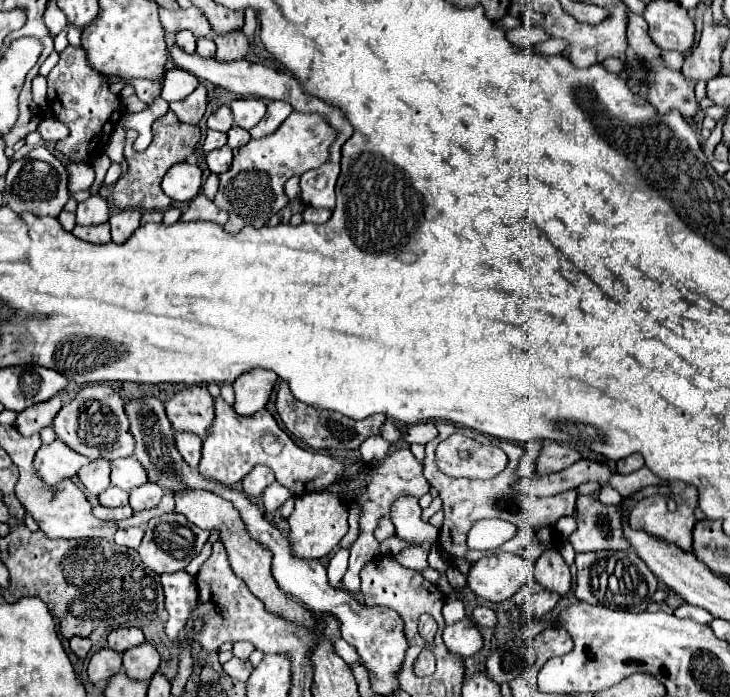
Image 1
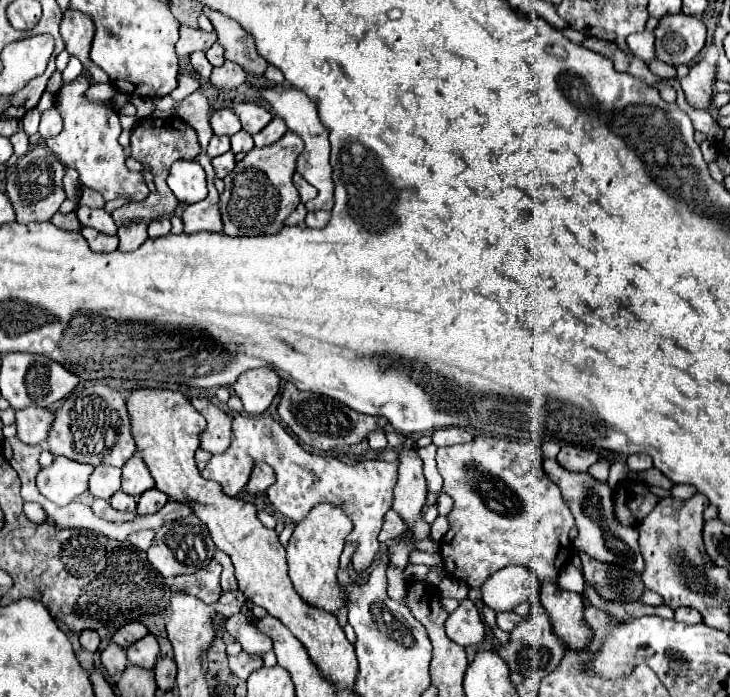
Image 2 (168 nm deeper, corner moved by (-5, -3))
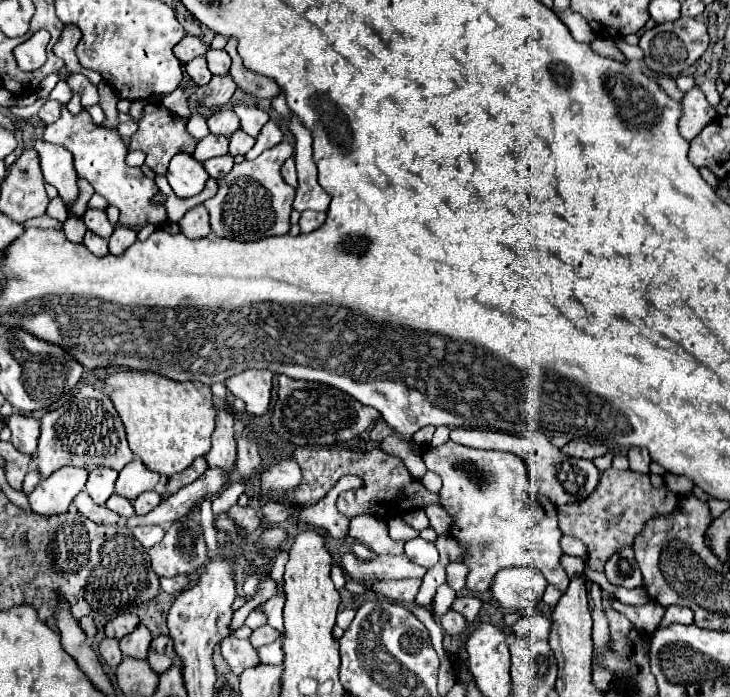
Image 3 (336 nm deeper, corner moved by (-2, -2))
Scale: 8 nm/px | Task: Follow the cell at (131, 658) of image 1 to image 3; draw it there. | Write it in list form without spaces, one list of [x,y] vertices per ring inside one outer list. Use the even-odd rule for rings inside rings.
[[[139,624],[131,634],[127,634],[121,640],[121,652],[123,652],[123,656],[145,660],[147,658],[147,648],[149,648],[151,640],[153,640],[151,632],[143,624]]]

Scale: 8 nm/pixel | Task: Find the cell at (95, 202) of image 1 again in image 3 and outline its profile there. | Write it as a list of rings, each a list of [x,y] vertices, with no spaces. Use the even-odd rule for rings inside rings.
[[[89,208],[89,212],[85,212],[85,216],[83,216],[83,222],[85,222],[85,226],[87,226],[91,232],[95,232],[95,234],[101,236],[101,238],[109,238],[111,232],[113,232],[113,228],[115,228],[115,226],[107,220],[105,210],[93,210],[93,208]]]

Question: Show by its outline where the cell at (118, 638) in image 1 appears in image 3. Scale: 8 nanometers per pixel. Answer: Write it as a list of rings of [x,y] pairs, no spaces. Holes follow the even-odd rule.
[[[121,614],[121,616],[117,616],[117,618],[113,618],[113,620],[109,620],[109,622],[105,624],[105,634],[107,634],[109,638],[121,640],[121,638],[127,636],[129,632],[133,632],[133,628],[135,628],[137,624],[139,624],[137,614]]]

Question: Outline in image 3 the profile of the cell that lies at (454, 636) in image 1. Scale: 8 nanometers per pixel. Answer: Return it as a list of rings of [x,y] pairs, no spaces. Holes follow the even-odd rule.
[[[447,610],[443,616],[441,616],[441,628],[447,632],[447,634],[453,634],[453,636],[461,636],[465,632],[465,618],[455,612],[455,610]]]

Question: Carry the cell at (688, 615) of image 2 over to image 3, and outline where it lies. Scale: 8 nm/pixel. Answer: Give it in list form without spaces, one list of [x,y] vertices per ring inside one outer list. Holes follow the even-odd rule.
[[[669,606],[659,626],[669,626],[669,624],[693,624],[693,610],[685,606]]]

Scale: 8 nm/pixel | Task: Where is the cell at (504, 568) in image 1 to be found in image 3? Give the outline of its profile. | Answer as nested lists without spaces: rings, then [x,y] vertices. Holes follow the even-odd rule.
[[[529,566],[503,568],[501,572],[497,572],[491,584],[493,598],[505,610],[513,610],[513,612],[535,608],[541,602],[545,588],[547,588],[547,580],[541,576],[537,568],[529,568]]]

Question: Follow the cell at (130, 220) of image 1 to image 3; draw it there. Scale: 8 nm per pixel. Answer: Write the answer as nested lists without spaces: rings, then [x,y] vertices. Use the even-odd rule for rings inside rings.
[[[117,226],[109,238],[109,252],[111,254],[123,254],[133,242],[137,240],[137,232],[127,226]]]

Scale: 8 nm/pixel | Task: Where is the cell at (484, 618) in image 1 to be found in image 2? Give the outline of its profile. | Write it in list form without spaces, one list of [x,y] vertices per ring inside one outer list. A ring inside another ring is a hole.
[[[508,611],[508,613],[496,613],[496,625],[502,631],[512,631],[520,621],[522,621],[522,617],[512,613],[512,611]]]

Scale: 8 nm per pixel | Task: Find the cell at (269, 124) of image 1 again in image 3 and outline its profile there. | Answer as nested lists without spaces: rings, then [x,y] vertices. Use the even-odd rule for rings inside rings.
[[[269,120],[269,122],[265,124],[265,128],[259,132],[255,146],[245,154],[245,158],[247,158],[247,160],[253,160],[253,158],[257,158],[263,150],[273,148],[273,146],[279,144],[281,140],[283,140],[283,132],[279,130],[279,126],[277,126],[273,120]]]

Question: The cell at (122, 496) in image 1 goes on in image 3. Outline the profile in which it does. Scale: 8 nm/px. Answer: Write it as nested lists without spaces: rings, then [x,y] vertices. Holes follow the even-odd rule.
[[[113,494],[113,496],[107,500],[107,508],[113,510],[113,512],[117,512],[117,514],[123,516],[123,518],[129,518],[129,516],[135,514],[133,504],[131,504],[127,498],[119,496],[119,494]]]

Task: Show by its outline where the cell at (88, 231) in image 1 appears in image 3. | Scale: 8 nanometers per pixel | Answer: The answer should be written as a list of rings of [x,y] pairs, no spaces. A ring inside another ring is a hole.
[[[87,232],[87,234],[85,234],[83,246],[85,246],[87,250],[91,250],[95,256],[105,256],[105,254],[109,254],[109,250],[107,250],[107,240],[103,240],[101,236],[97,236],[97,234],[93,234],[93,232]]]

